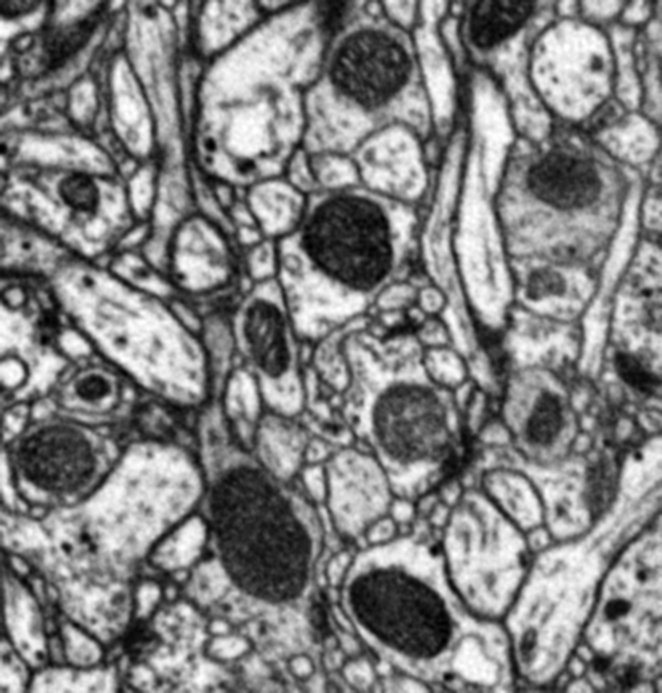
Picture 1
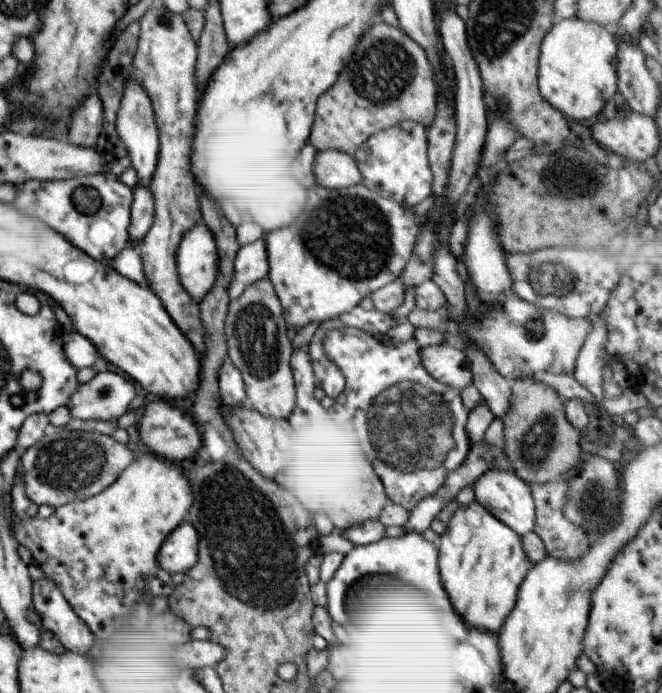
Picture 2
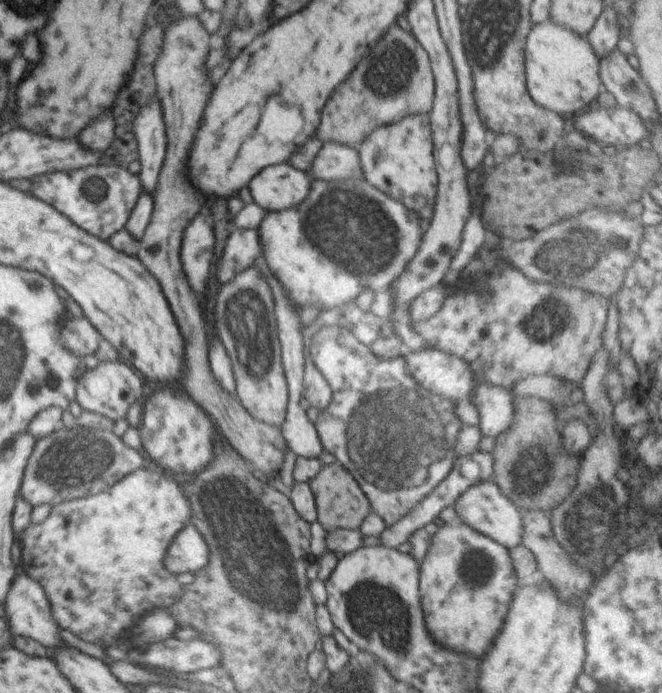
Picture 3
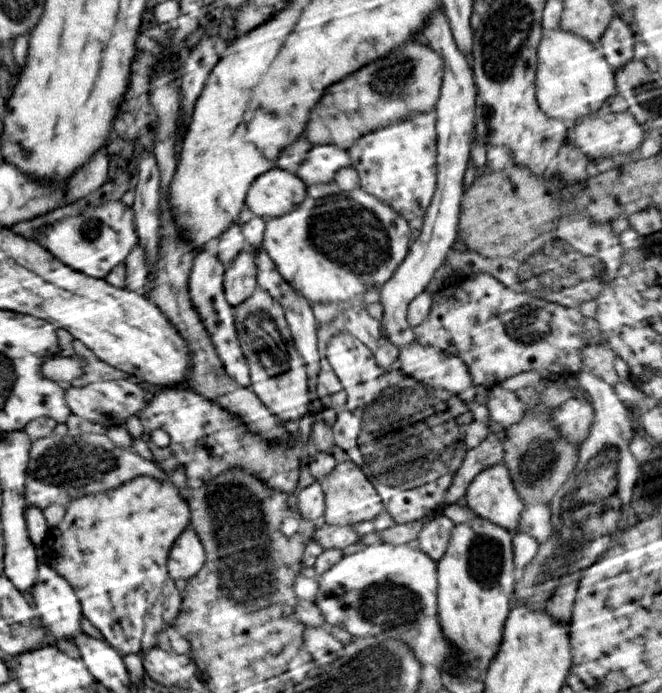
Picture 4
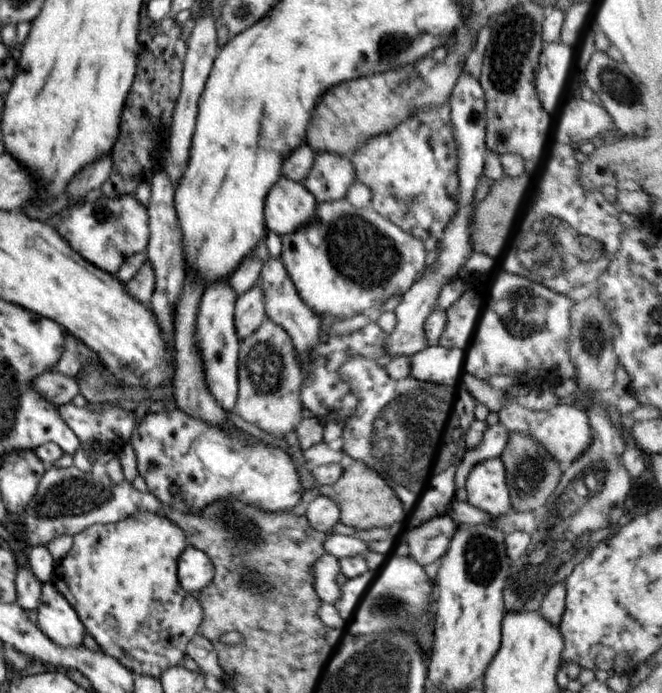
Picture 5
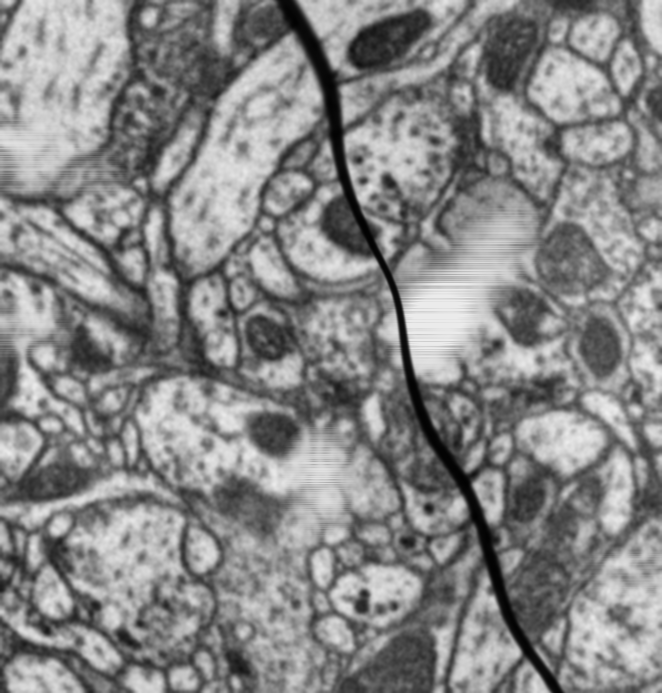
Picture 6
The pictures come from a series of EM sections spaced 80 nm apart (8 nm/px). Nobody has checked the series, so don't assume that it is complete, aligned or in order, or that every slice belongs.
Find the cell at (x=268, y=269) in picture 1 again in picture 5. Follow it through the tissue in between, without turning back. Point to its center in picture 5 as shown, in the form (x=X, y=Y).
(x=250, y=315)

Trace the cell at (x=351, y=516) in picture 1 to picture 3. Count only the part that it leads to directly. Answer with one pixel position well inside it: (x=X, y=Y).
(x=340, y=502)

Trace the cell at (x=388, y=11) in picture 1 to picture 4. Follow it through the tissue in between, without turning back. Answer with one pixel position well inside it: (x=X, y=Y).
(x=456, y=108)

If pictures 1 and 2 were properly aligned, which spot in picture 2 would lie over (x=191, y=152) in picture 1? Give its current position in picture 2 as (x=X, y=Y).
(x=199, y=152)

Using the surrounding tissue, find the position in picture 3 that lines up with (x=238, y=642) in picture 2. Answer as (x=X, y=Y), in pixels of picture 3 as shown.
(x=249, y=641)

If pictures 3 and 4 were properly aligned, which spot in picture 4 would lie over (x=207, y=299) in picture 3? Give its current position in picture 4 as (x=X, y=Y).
(x=220, y=317)

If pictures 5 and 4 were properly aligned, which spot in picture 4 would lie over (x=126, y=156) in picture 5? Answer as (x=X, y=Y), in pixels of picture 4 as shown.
(x=121, y=166)

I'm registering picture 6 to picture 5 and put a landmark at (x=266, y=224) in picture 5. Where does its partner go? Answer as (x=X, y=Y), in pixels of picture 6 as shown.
(x=261, y=212)

